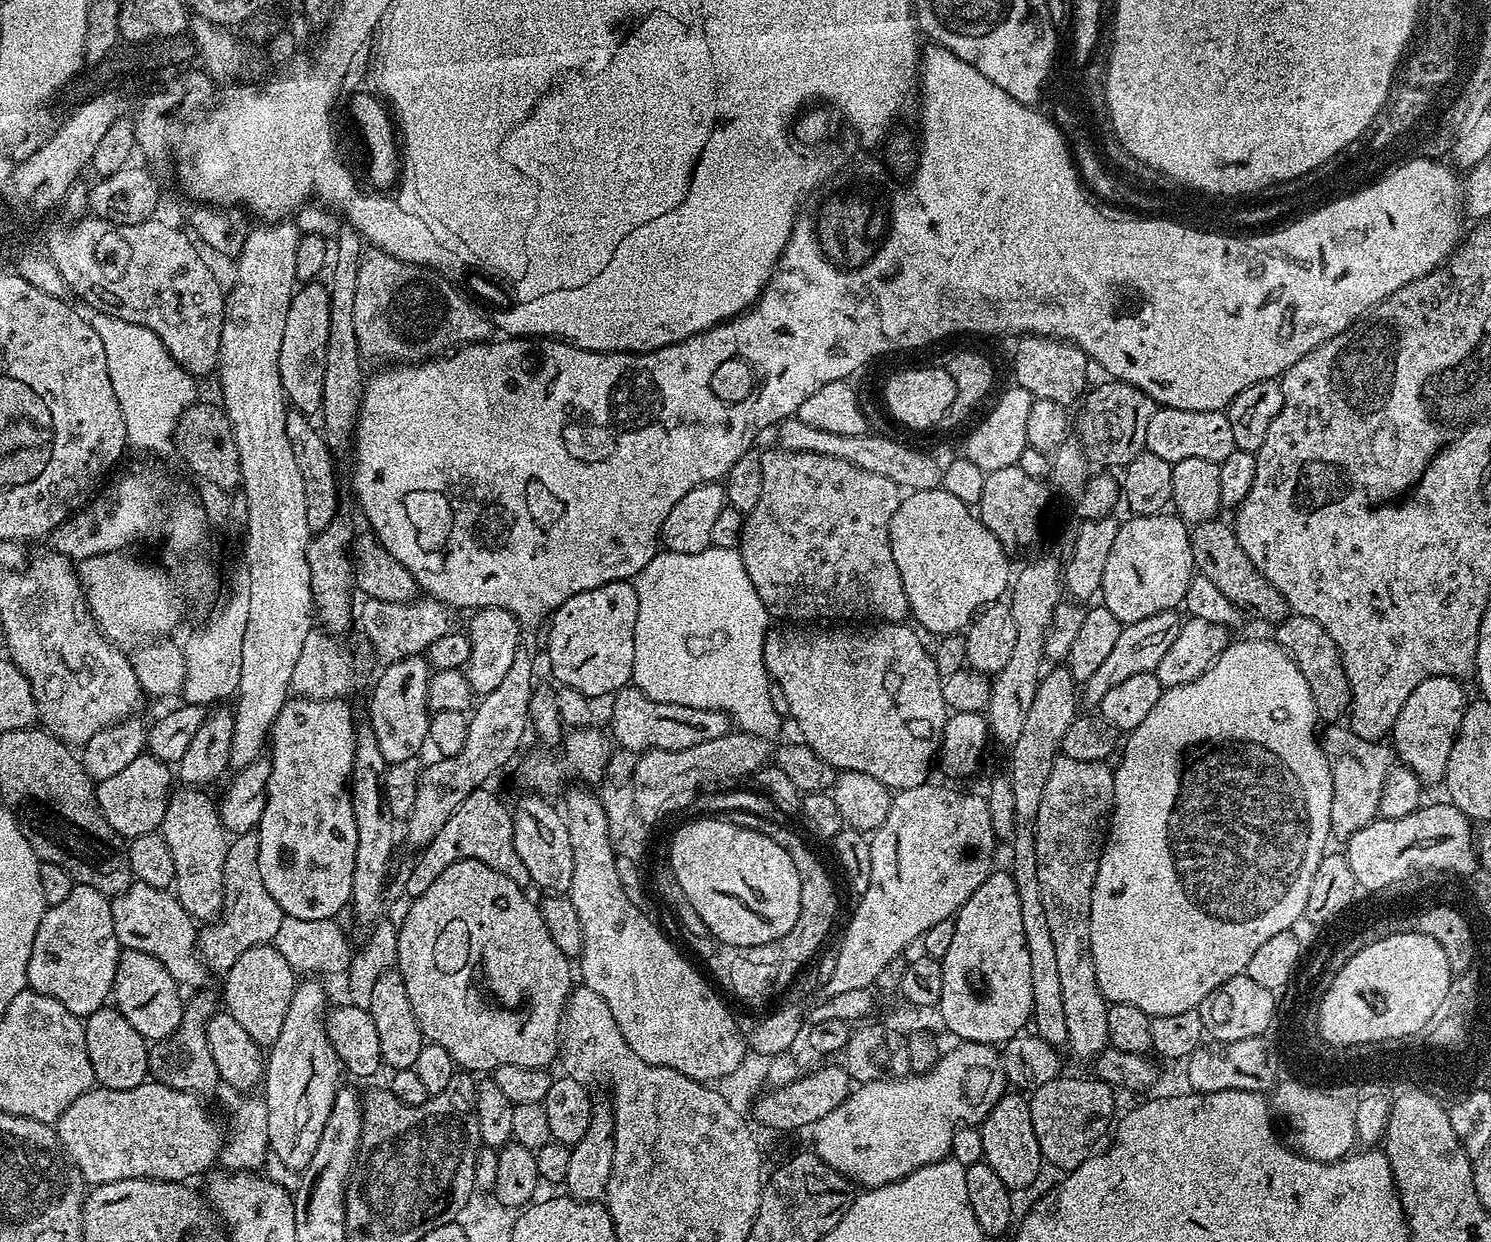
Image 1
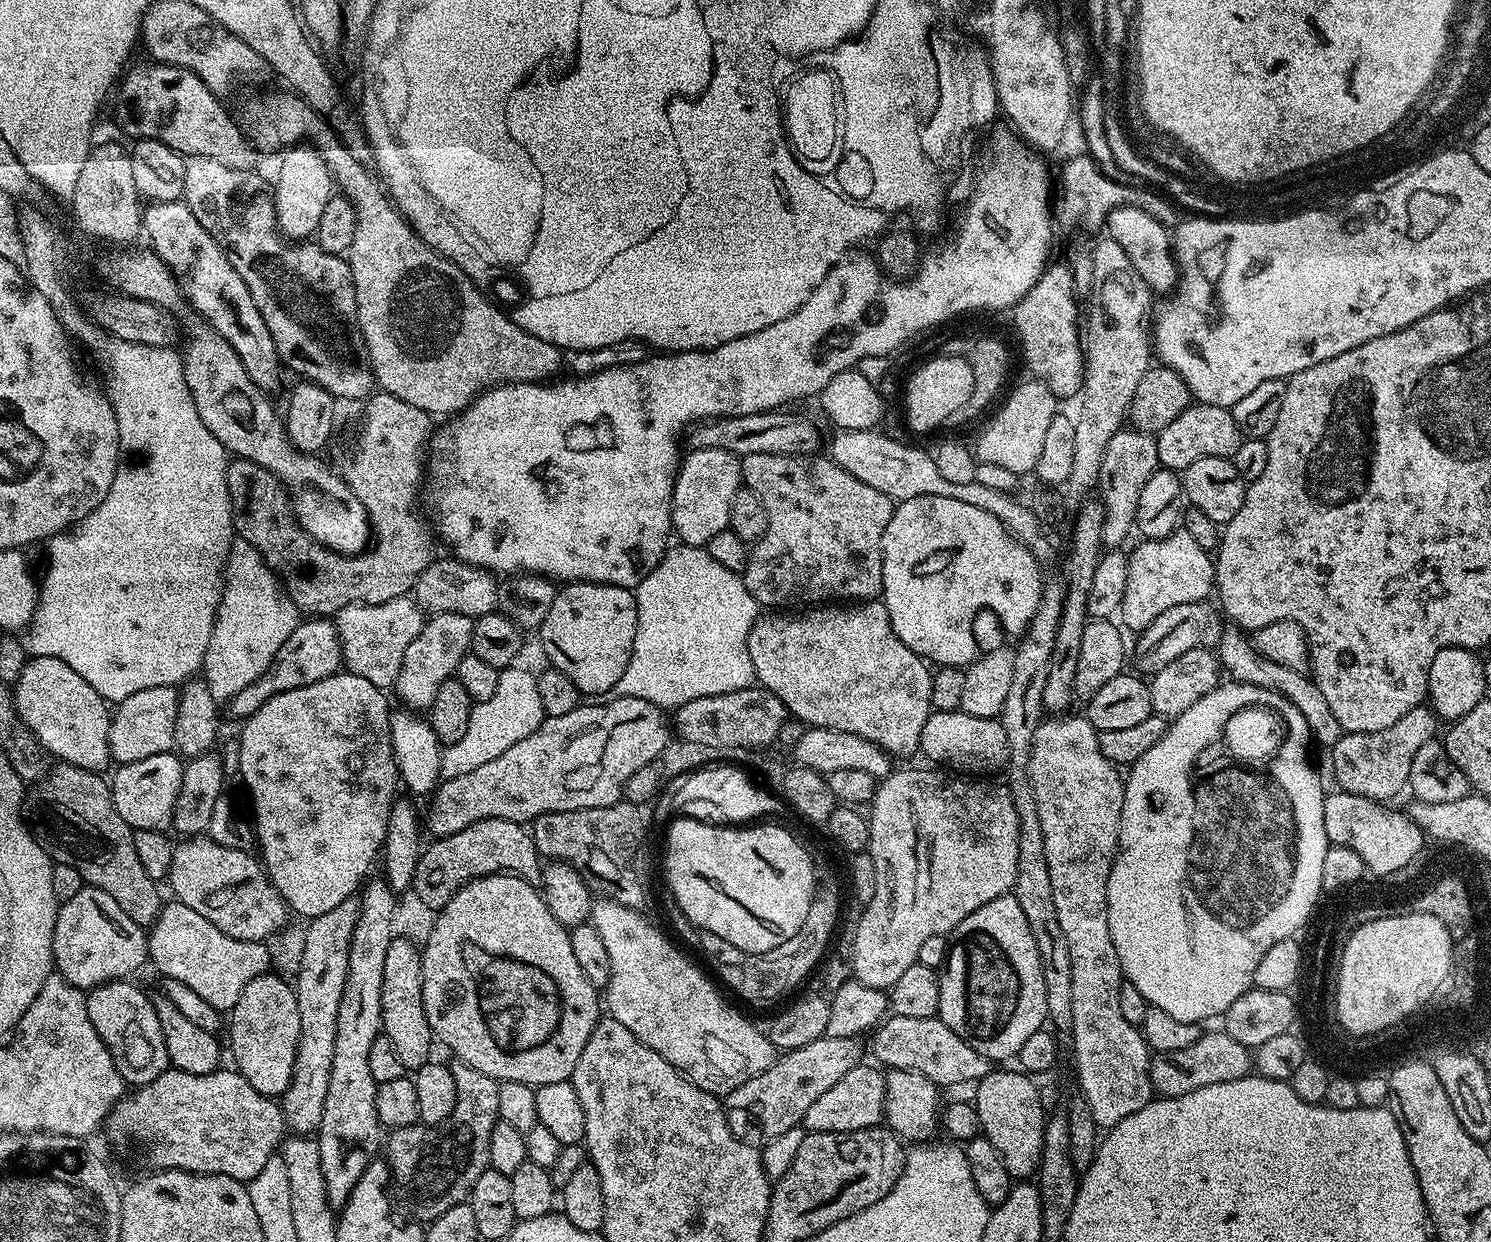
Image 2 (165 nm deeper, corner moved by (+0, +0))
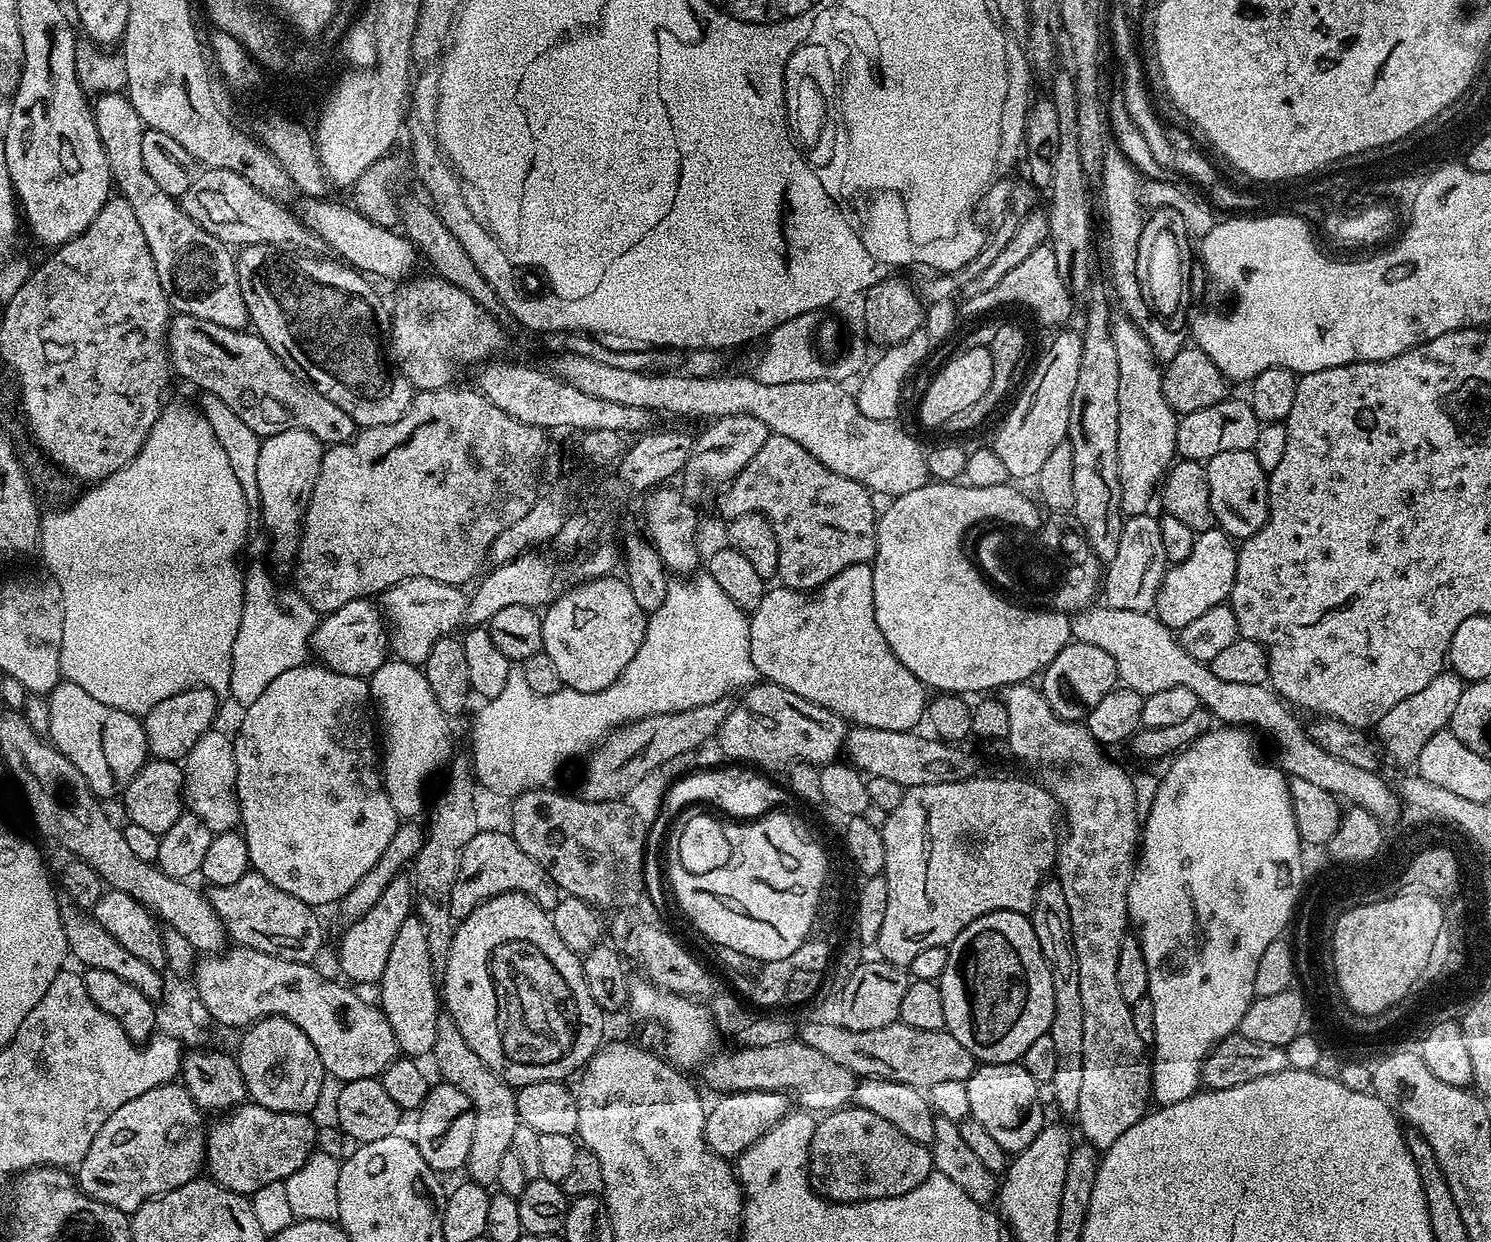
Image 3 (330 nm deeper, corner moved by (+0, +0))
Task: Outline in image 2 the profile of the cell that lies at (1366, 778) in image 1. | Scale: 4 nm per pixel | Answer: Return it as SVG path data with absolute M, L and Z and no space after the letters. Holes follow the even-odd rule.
M1421 706L1406 710L1394 726L1377 732L1344 732L1338 742L1330 748L1332 768L1336 771L1336 780L1341 789L1350 794L1365 796L1371 800L1388 802L1391 796L1408 788L1410 766L1414 762L1418 749L1426 741L1437 735L1438 717L1431 707Z

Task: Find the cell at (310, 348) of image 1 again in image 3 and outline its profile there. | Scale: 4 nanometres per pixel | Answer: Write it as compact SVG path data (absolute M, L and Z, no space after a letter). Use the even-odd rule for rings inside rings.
M282 430L273 436L263 437L258 450L257 482L260 491L259 512L264 528L272 539L272 556L280 564L291 565L296 559L300 543L300 530L304 512L312 497L312 491L322 466L325 445L310 430Z

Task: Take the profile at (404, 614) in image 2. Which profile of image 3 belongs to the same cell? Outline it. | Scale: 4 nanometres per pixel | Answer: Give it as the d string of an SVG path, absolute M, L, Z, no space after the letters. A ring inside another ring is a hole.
M415 576L404 579L381 593L380 606L392 629L393 655L406 663L423 665L432 646L443 634L451 633L468 614L469 597L455 584L438 582L437 579Z

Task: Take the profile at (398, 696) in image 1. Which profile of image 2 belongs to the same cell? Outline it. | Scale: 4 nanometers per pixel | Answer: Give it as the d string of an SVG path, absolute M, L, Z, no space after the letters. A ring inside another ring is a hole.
M437 612L425 619L421 632L406 649L394 685L394 692L400 695L405 709L428 710L442 684L455 677L456 667L464 656L469 655L472 647L473 623L472 618L453 612Z

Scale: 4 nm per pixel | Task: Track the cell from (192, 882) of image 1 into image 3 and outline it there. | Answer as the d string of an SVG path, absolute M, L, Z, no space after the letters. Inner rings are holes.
M249 870L238 882L230 886L218 886L212 888L210 899L218 918L223 922L227 935L232 936L237 945L245 948L253 948L259 952L265 952L278 958L286 958L290 962L302 962L312 964L315 956L319 954L320 947L324 944L324 928L316 917L317 909L311 904L294 898L294 894L286 894L286 890L278 890L274 882L262 878L254 870Z

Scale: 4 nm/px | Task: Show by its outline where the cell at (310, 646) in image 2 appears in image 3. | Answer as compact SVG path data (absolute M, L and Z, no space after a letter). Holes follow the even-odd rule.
M368 598L346 602L346 606L338 606L317 623L310 648L319 663L338 674L361 678L372 677L383 666L390 656L390 636L387 631L384 633L386 620L381 609L372 603Z

